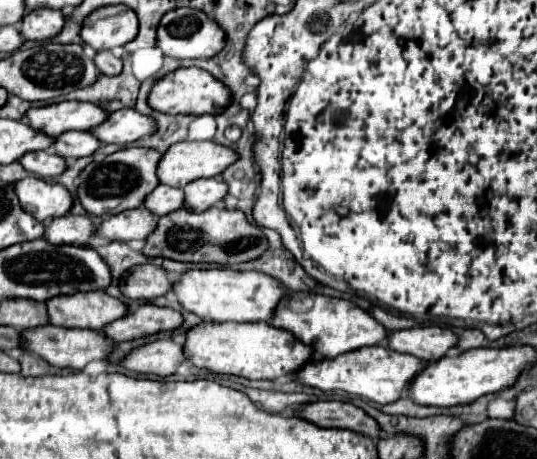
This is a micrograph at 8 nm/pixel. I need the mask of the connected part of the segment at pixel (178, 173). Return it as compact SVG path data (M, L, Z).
M204 140L204 142L178 142L172 144L160 158L158 168L156 168L156 176L160 180L160 184L166 186L174 186L174 188L184 188L188 182L196 180L196 178L212 178L222 174L232 162L238 160L238 154L232 148L226 148L222 144L216 144L212 140Z

